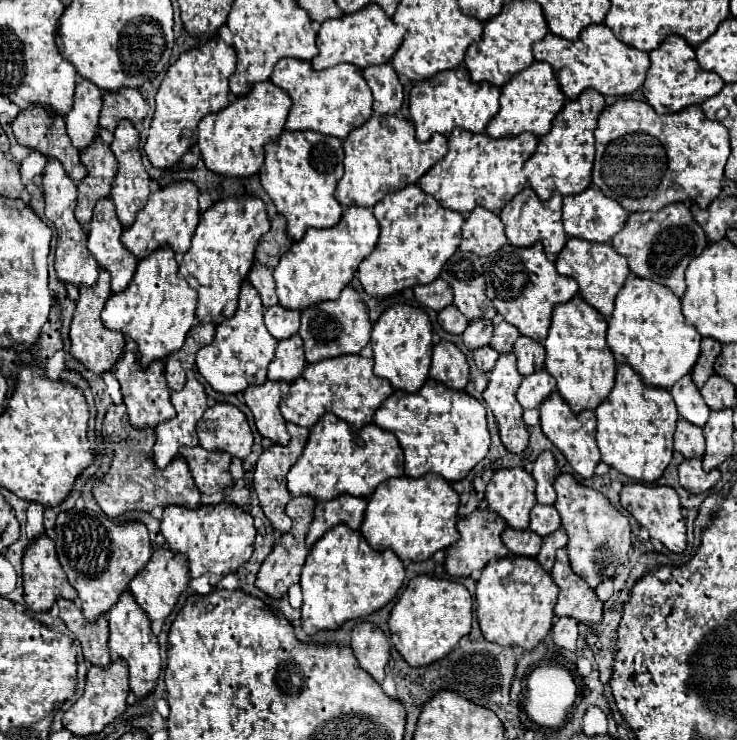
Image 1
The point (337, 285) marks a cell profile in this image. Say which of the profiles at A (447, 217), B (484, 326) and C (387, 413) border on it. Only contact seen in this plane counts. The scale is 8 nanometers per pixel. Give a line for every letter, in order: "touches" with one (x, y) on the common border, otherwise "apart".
A: touches (375, 243)
B: apart
C: apart

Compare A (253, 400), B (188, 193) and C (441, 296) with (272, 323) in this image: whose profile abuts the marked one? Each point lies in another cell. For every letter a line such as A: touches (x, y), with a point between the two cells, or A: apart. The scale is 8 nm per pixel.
A: apart
B: apart
C: apart

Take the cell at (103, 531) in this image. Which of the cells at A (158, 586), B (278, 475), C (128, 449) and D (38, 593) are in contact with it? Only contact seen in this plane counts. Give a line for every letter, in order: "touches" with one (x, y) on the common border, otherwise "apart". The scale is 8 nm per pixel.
A: touches (141, 567)
B: apart
C: touches (108, 516)
D: touches (64, 572)

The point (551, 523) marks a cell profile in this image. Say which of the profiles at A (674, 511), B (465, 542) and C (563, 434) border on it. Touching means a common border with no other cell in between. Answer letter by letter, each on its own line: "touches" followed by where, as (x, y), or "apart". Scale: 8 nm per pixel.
A: apart
B: apart
C: apart

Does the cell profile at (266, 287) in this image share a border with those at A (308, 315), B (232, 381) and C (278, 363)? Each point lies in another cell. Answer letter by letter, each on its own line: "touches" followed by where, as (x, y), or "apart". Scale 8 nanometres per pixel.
A: apart
B: touches (257, 292)
C: apart

